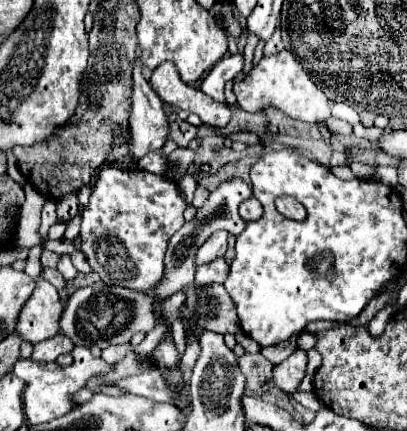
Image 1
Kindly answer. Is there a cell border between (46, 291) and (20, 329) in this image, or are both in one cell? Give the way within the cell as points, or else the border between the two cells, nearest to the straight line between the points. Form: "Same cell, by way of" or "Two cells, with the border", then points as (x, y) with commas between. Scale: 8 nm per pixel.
Same cell, by way of (24, 323)

